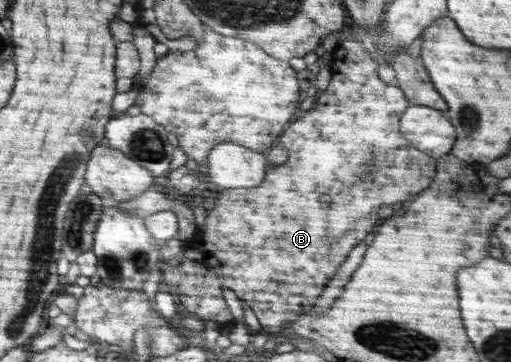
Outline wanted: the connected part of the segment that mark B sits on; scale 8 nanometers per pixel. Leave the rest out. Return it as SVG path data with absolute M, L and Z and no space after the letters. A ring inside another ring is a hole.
M345 40L340 44L338 44L330 55L332 56L332 62L329 64L329 69L331 70L331 81L328 83L328 86L326 86L326 88L323 89L323 92L321 93L320 97L317 99L318 102L314 104L314 108L312 108L312 110L307 110L304 116L300 118L300 120L295 120L290 122L289 123L290 126L287 125L278 138L277 142L281 144L284 148L287 148L290 154L290 158L286 160L286 164L272 165L268 163L267 166L278 166L278 168L268 168L270 172L267 172L267 174L270 174L270 176L265 177L264 182L266 182L266 184L262 184L260 188L256 186L256 187L245 188L245 189L223 189L222 194L224 194L224 196L222 196L222 194L220 194L220 196L217 196L218 201L216 202L216 206L214 206L214 208L212 208L212 210L208 212L208 216L206 216L205 219L206 222L204 222L203 231L197 234L196 239L189 242L186 253L184 253L185 261L180 262L178 266L166 265L166 268L162 270L161 288L163 288L165 292L174 294L176 299L176 304L179 304L179 312L182 312L187 316L200 318L203 321L217 319L215 323L218 325L218 328L224 328L224 327L233 328L235 321L232 320L230 309L227 308L227 305L222 298L222 290L224 290L224 288L229 288L231 291L234 291L236 293L236 296L241 301L245 302L246 304L248 304L248 306L250 306L250 308L252 308L254 314L256 314L260 324L262 325L261 331L263 331L264 333L268 333L268 335L280 334L280 332L284 332L284 329L286 327L289 327L290 322L294 322L296 318L298 318L298 316L302 314L302 312L308 312L308 310L310 310L310 308L314 306L314 302L316 302L316 300L320 298L320 294L322 294L322 290L324 290L324 284L326 284L326 282L328 282L328 280L330 280L330 278L332 278L332 276L336 274L336 270L338 270L338 268L340 268L340 266L344 264L344 260L348 258L348 254L352 252L352 248L354 248L356 244L360 244L360 242L362 242L362 240L364 240L364 238L366 238L366 236L368 236L368 234L370 234L370 232L374 230L374 226L376 226L376 222L378 222L378 208L380 208L380 206L384 206L384 204L396 204L398 202L403 203L405 200L408 199L412 199L413 201L414 199L416 199L416 197L420 195L420 193L424 193L424 191L430 186L430 183L433 181L434 175L436 174L435 166L437 163L437 159L432 158L429 154L426 154L421 150L418 150L415 146L412 146L411 142L407 141L406 138L403 137L403 134L399 131L399 122L401 116L404 114L404 111L409 107L407 97L403 93L401 87L398 87L395 82L391 82L391 83L383 82L380 79L380 77L378 77L377 70L379 64L371 57L370 53L367 53L367 50L365 49L365 45L360 41ZM324 194L332 198L332 204L328 204L328 206L322 206L322 204L320 204L320 196L324 196Z

